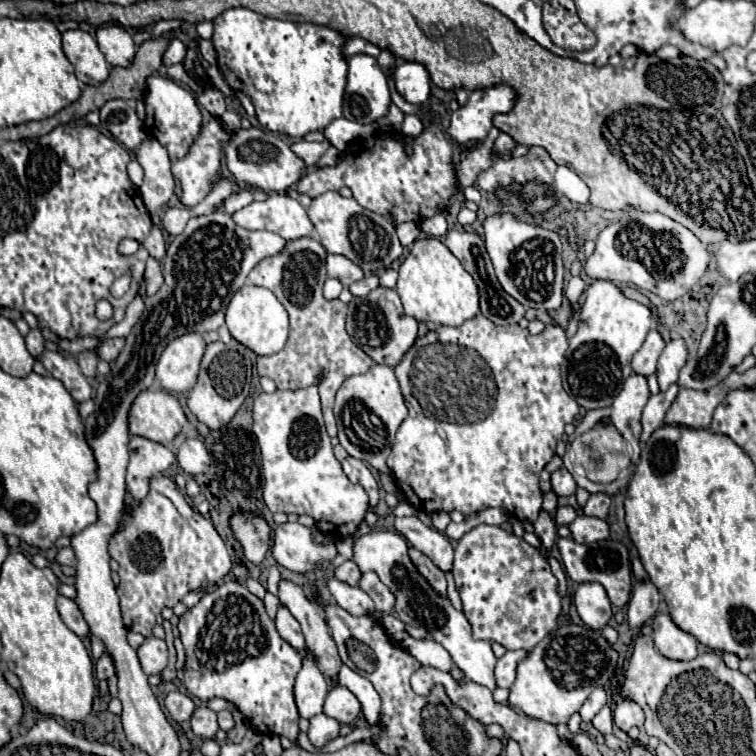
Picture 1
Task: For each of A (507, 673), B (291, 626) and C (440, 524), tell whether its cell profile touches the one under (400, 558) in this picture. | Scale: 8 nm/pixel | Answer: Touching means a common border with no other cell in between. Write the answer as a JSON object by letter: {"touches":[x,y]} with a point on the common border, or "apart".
{"A":{"touches":[493,674]},"B":"apart","C":"apart"}

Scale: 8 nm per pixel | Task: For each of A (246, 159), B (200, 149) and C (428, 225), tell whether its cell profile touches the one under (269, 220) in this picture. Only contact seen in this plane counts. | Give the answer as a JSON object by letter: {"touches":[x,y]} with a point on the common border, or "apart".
{"A":{"touches":[277,193]},"B":"apart","C":"apart"}

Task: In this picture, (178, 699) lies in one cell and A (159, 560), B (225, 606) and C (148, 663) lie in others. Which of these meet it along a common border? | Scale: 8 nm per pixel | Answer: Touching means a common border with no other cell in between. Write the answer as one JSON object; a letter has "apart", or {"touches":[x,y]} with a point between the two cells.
{"A":"apart","B":{"touches":[190,695]},"C":"apart"}

